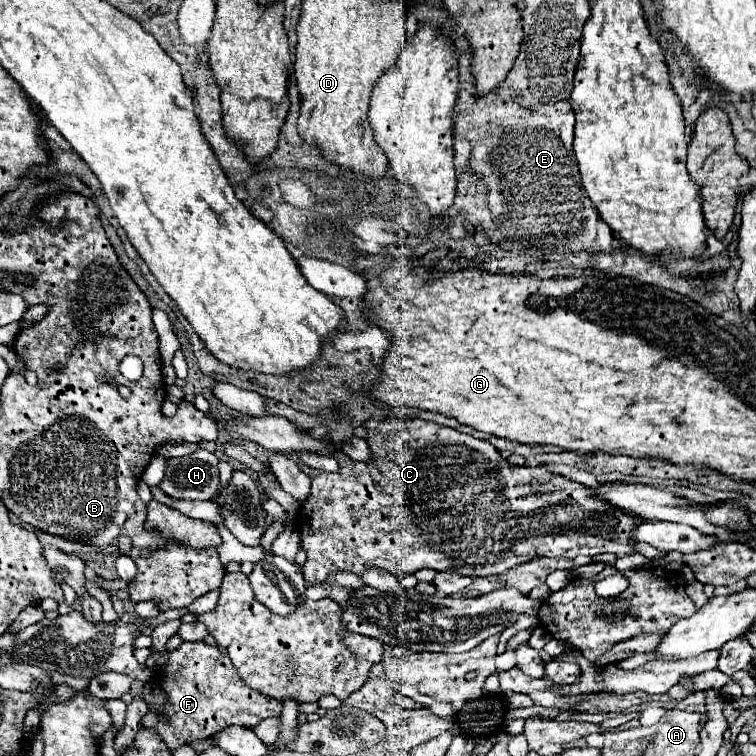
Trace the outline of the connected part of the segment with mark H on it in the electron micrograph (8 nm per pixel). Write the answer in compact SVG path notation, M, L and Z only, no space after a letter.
M203 449L191 455L169 459L165 479L159 489L173 499L213 499L219 491L219 459Z

